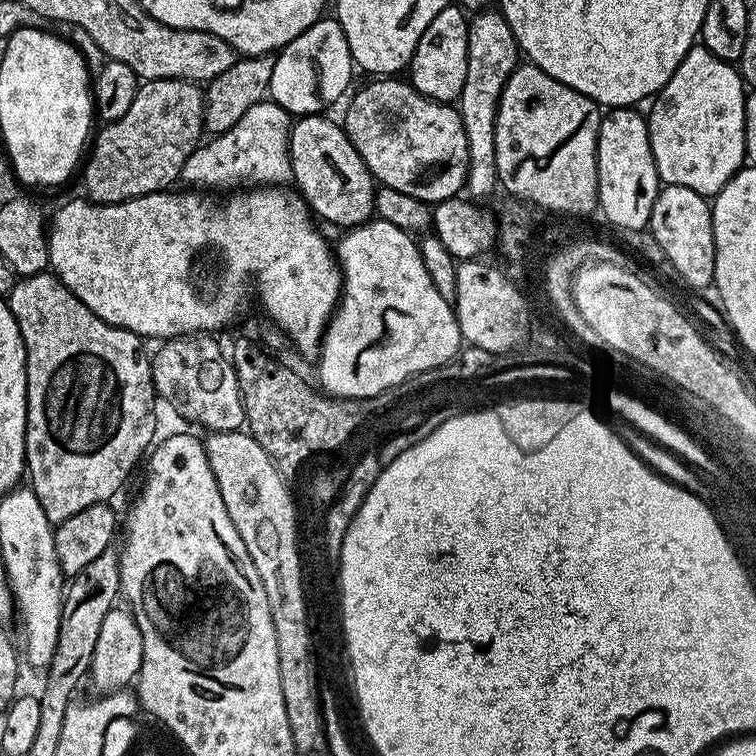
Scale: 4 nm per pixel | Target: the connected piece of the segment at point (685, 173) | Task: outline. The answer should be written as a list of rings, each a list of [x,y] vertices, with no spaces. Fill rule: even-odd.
[[[694,46],[682,58],[678,70],[666,86],[651,101],[652,109],[646,112],[648,141],[654,154],[654,166],[665,185],[686,186],[706,198],[715,197],[741,168],[745,167],[744,154],[744,101],[746,84],[735,63],[716,57],[706,47]]]

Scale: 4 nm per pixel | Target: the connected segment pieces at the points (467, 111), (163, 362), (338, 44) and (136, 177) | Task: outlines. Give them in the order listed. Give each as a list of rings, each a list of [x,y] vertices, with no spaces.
[[[480,10],[468,22],[468,69],[466,82],[460,91],[458,111],[468,142],[468,178],[466,192],[469,197],[488,196],[497,191],[496,147],[494,130],[496,112],[500,109],[500,95],[510,74],[521,63],[522,53],[506,18],[498,10]]]
[[[208,334],[175,336],[157,348],[150,356],[152,387],[157,396],[169,399],[187,421],[201,424],[208,432],[234,432],[245,427],[238,378],[216,338]]]
[[[321,18],[275,57],[269,97],[293,116],[317,115],[346,90],[354,73],[345,31],[335,18]]]
[[[190,80],[143,81],[136,89],[134,102],[130,102],[130,110],[126,110],[122,118],[105,123],[104,129],[95,133],[87,157],[88,165],[87,160],[83,165],[87,199],[94,204],[121,204],[151,192],[171,189],[175,185],[172,183],[180,180],[180,171],[186,158],[190,158],[205,135],[205,93],[199,83]]]

